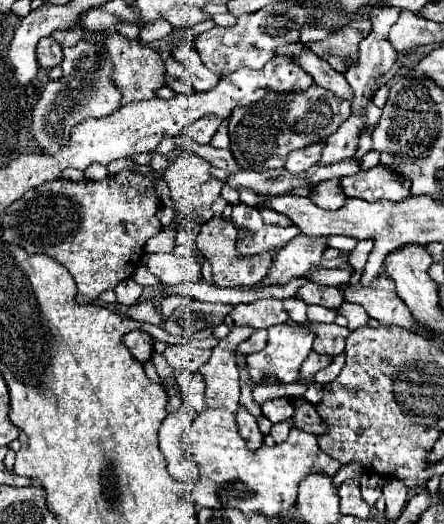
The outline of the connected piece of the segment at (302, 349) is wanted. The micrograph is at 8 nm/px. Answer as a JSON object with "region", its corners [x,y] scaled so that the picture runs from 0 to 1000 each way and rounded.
{"region":[[[635,615],[635,618],[608,622],[604,626],[604,656],[599,656],[599,664],[586,668],[586,672],[563,676],[559,687],[554,687],[559,710],[568,718],[568,729],[572,733],[586,733],[599,714],[622,718],[631,729],[667,729],[671,725],[676,695],[689,687],[689,679],[703,668],[707,641],[712,637],[698,630],[698,622],[685,622],[685,618],[649,618],[649,615]]]}

